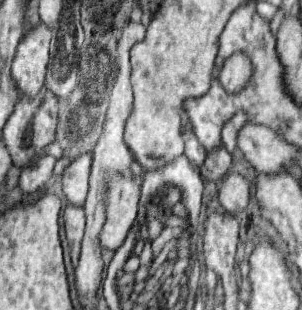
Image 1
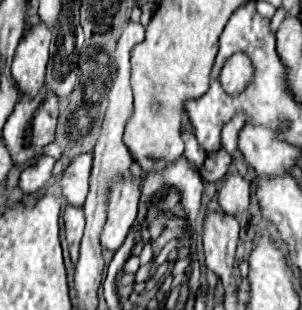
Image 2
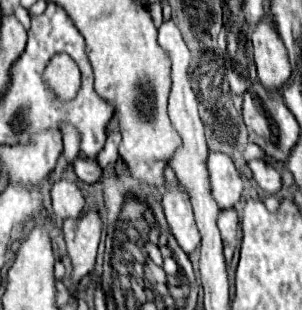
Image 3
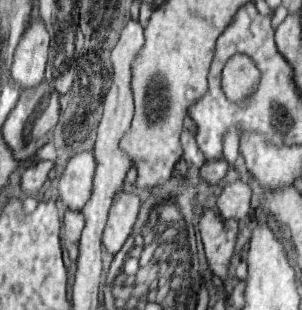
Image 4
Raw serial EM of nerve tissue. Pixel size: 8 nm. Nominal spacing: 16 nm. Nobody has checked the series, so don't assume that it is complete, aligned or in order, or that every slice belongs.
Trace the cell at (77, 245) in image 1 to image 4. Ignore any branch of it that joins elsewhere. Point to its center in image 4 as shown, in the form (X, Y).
(74, 222)

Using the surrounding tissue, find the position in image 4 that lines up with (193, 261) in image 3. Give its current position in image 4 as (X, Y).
(108, 261)

